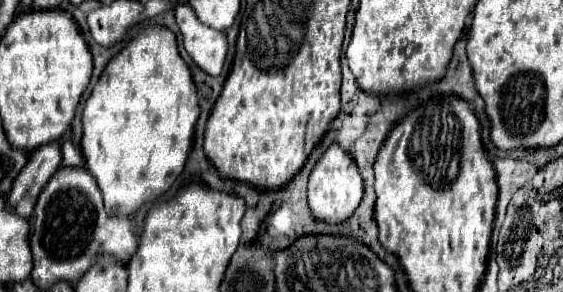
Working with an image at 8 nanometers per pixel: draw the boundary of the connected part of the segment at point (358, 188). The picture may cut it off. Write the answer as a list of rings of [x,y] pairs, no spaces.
[[[340,145],[328,147],[310,173],[308,205],[310,205],[312,217],[316,217],[316,221],[320,223],[330,223],[330,225],[342,223],[352,217],[352,213],[362,201],[362,193],[364,193],[364,183],[352,157],[344,149],[340,149]]]

